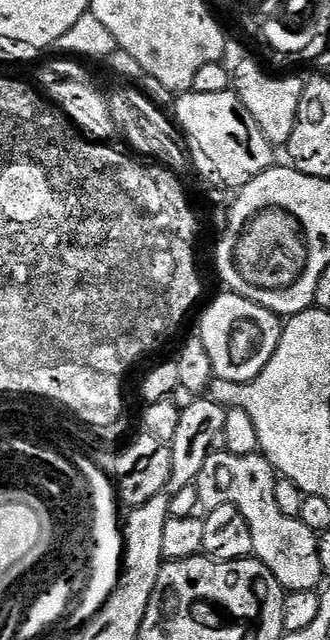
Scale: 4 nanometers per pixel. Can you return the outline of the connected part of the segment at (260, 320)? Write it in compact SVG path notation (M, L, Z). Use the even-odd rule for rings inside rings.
M224 291L221 294L201 315L198 336L210 357L213 374L219 380L245 385L263 371L274 351L278 351L282 321L266 307L239 297L237 293Z

